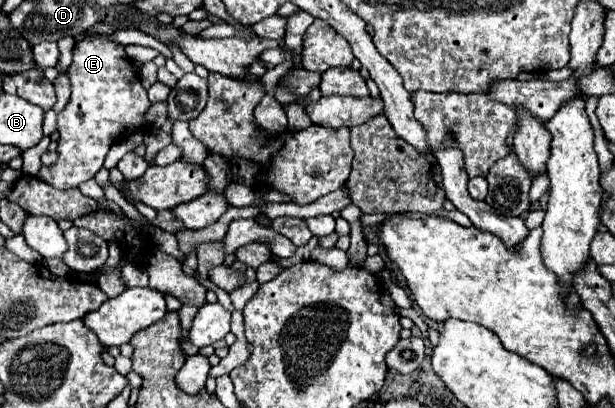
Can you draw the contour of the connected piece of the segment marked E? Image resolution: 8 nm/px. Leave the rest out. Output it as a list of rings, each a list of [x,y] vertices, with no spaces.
[[[105,36],[87,38],[75,44],[67,76],[71,80],[71,98],[57,114],[57,130],[61,134],[57,146],[59,158],[55,164],[41,166],[37,172],[39,180],[61,190],[77,188],[85,180],[95,178],[103,168],[109,148],[129,136],[131,130],[145,128],[145,112],[151,106],[147,90],[141,86],[125,48]]]

